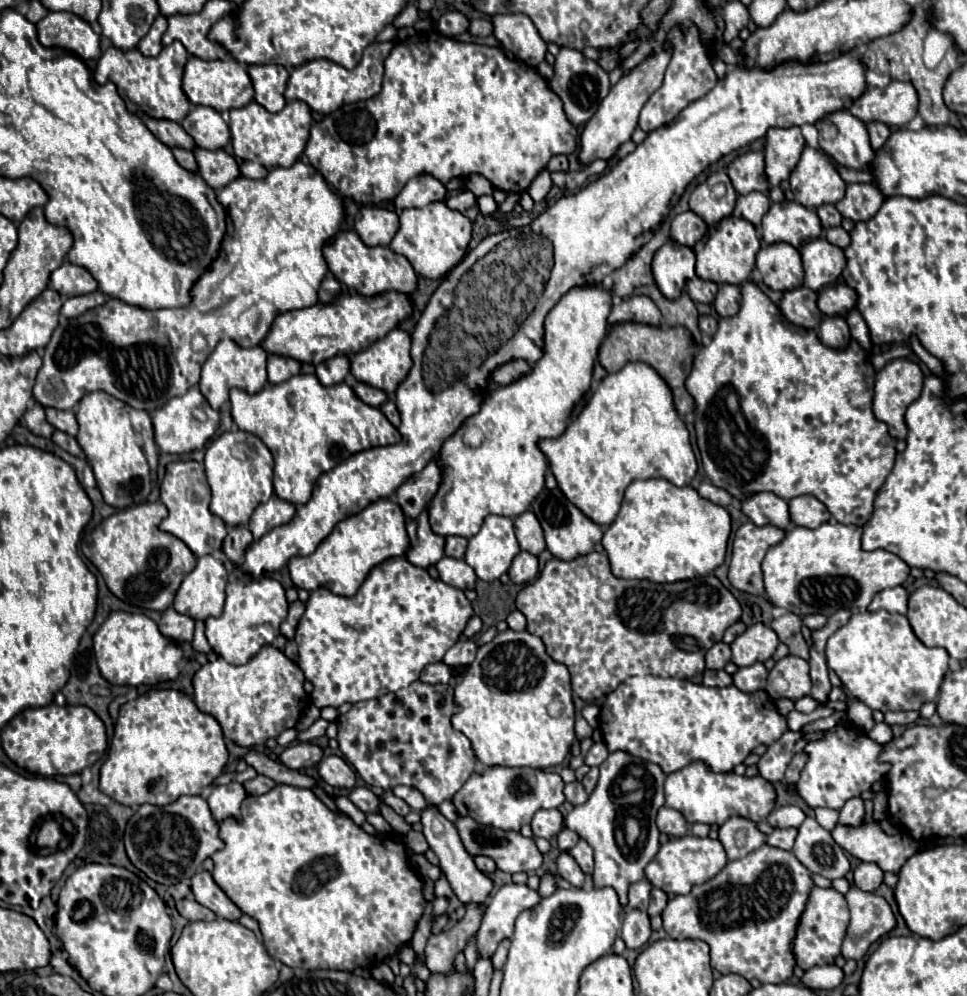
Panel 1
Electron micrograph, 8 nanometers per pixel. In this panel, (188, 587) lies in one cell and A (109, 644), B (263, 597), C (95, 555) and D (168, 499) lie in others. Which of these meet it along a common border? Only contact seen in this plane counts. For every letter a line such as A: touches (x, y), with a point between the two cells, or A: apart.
A: apart
B: touches (223, 603)
C: touches (182, 580)
D: touches (208, 554)

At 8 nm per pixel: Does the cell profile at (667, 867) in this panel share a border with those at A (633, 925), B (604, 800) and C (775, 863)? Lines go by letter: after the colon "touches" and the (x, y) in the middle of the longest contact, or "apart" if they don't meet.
A: apart
B: touches (651, 859)
C: touches (703, 883)

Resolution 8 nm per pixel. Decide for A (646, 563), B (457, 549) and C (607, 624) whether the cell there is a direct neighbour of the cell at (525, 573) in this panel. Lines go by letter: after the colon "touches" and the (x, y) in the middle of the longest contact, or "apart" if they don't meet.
A: apart
B: apart
C: touches (529, 581)

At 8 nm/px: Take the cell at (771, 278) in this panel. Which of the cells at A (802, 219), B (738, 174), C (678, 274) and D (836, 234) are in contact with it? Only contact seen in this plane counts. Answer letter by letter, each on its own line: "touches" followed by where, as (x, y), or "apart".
A: touches (786, 243)
B: apart
C: apart
D: apart

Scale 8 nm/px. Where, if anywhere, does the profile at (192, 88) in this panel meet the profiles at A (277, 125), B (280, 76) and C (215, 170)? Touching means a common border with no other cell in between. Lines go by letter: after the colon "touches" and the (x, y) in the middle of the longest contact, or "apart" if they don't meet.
A: touches (241, 107)
B: touches (251, 82)
C: apart

